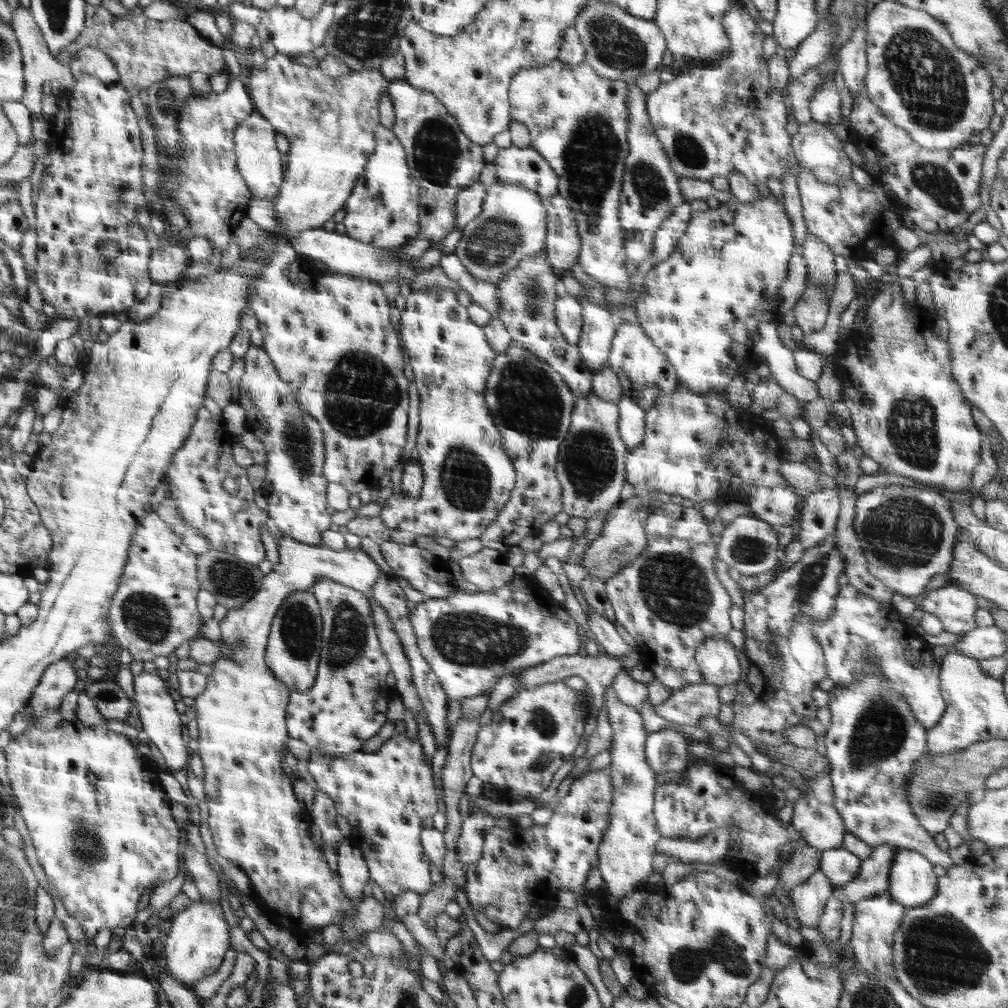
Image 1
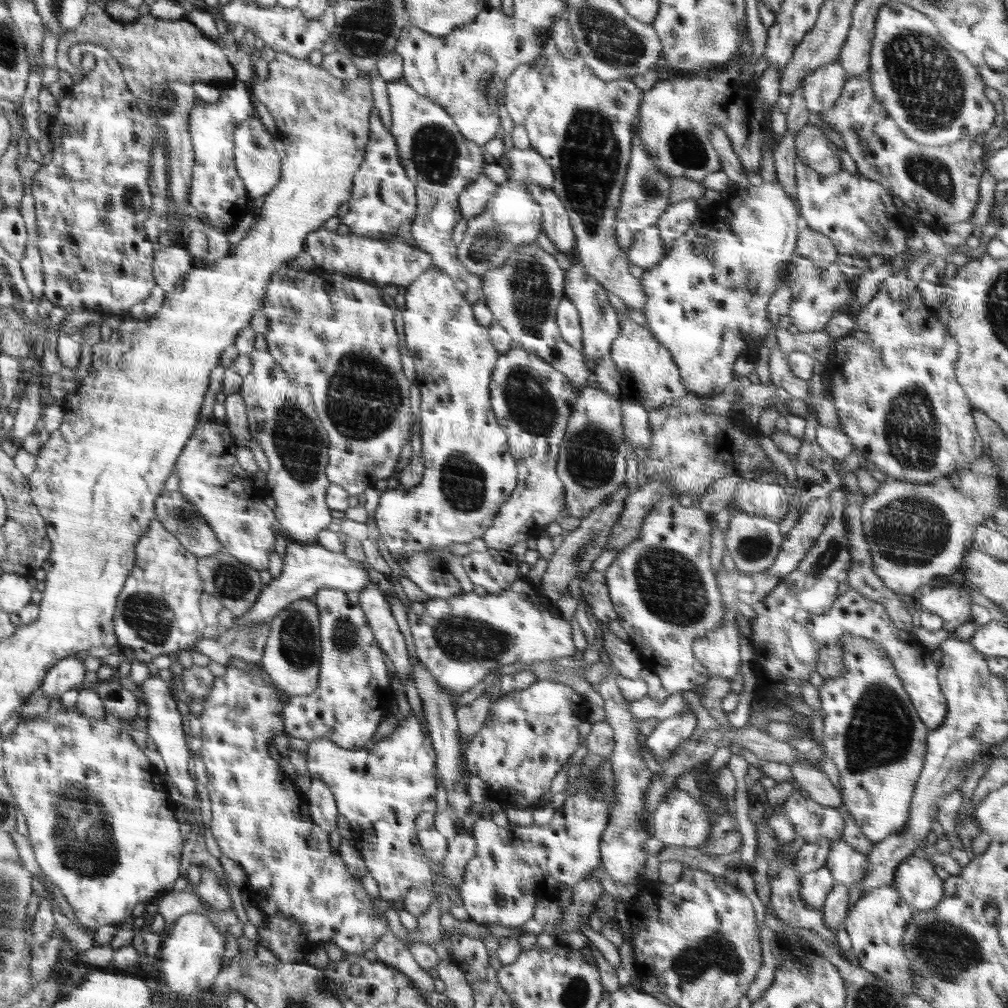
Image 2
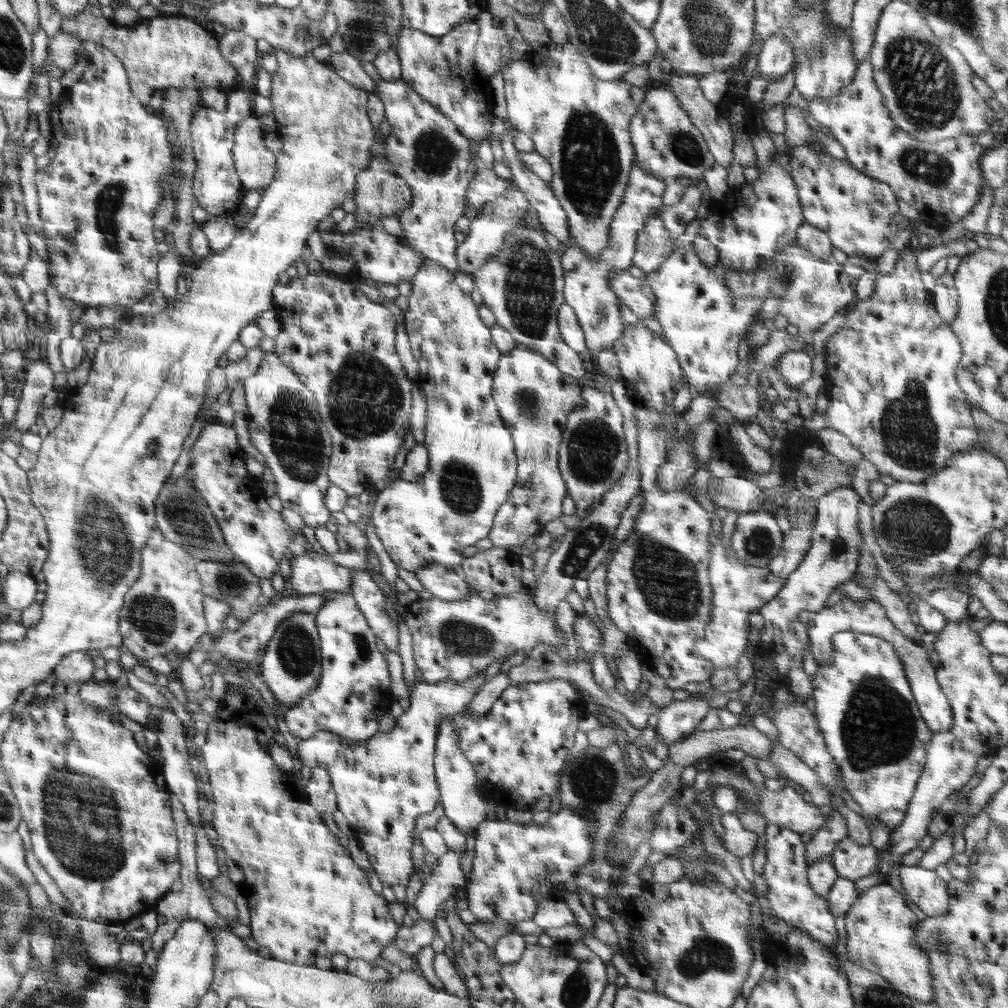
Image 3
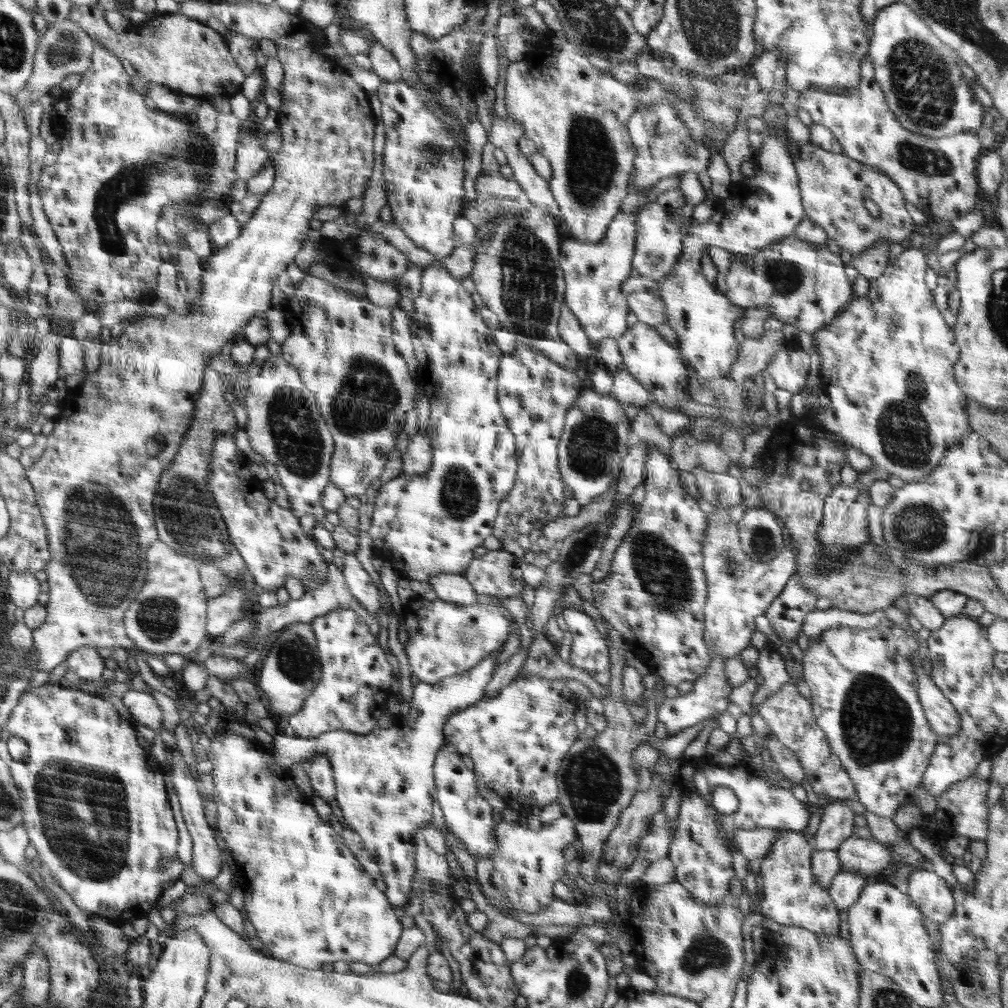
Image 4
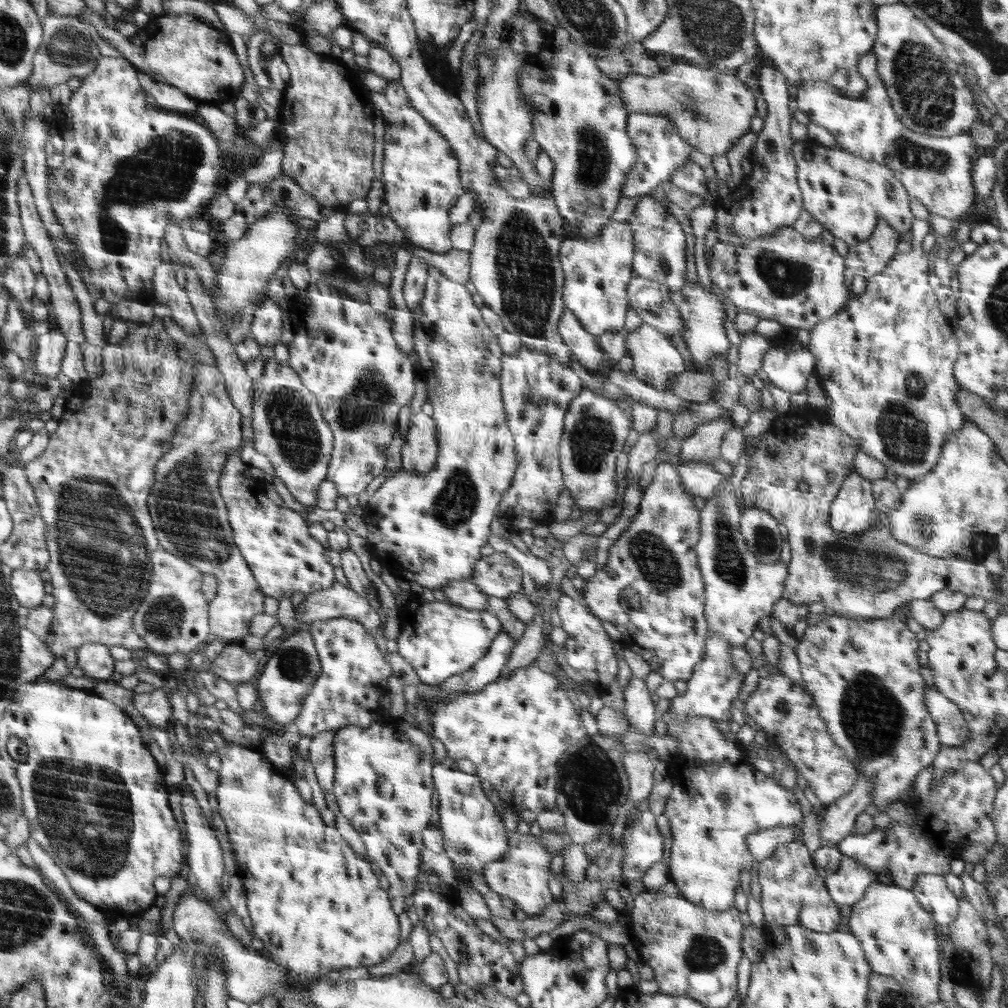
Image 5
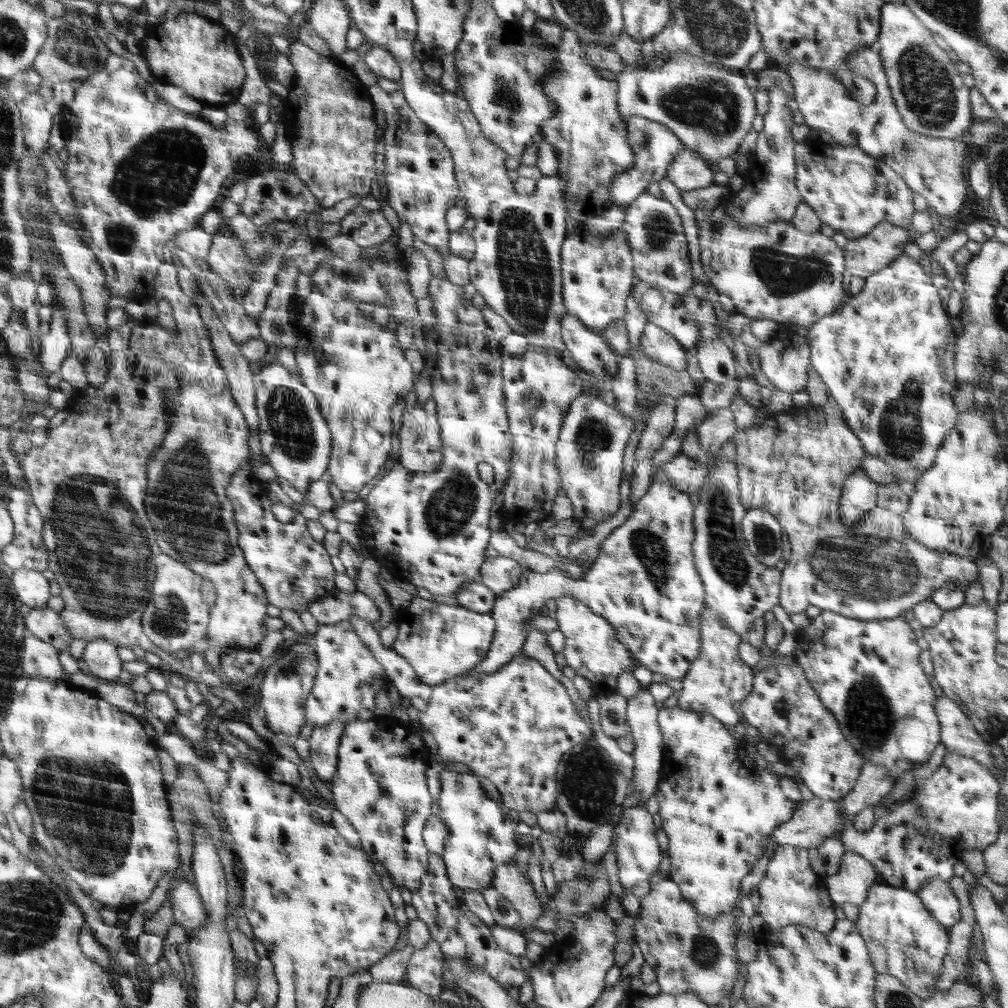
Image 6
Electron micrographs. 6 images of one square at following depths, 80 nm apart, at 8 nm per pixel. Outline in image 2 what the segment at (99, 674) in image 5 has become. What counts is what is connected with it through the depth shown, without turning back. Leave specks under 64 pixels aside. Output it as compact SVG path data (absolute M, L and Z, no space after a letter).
M75 653L62 661L58 661L49 670L44 678L45 682L40 688L50 701L72 688L80 688L85 685L84 675L87 671L84 668L83 661L78 659Z

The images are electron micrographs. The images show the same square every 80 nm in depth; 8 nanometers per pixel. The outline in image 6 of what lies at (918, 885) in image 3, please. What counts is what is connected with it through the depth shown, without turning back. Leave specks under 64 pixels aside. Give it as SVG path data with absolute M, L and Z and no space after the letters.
M930 879L915 893L942 926L950 928L961 919L961 906L958 897L952 892L949 881Z

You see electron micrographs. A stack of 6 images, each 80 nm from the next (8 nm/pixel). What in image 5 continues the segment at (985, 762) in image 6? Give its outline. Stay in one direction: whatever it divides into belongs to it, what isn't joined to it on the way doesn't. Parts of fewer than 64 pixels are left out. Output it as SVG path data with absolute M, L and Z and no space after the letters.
M928 686L926 690L926 709L936 723L937 736L941 746L962 746L970 738L970 729L966 720L958 709L937 688Z

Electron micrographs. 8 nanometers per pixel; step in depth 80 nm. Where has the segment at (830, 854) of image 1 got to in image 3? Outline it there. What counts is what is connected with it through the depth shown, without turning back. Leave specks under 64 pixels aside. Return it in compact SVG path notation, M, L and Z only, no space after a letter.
M844 838L836 843L836 848L831 852L834 870L840 878L847 878L848 880L856 881L864 878L864 876L870 876L877 870L879 861L877 850L878 847L872 844L862 846L857 842Z

